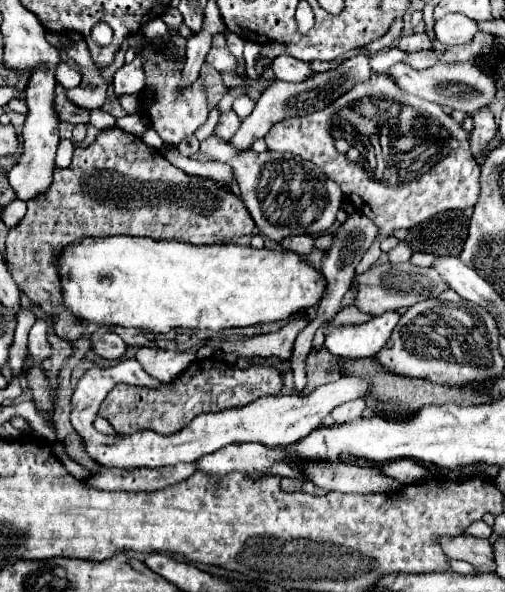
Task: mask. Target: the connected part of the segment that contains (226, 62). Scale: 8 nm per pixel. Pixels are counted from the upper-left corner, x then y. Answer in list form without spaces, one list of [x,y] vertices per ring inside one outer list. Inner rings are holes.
[[[211,46],[211,50],[205,56],[205,62],[211,64],[217,72],[221,72],[221,70],[233,70],[235,72],[235,58],[229,54],[227,46],[223,46],[223,48]]]

